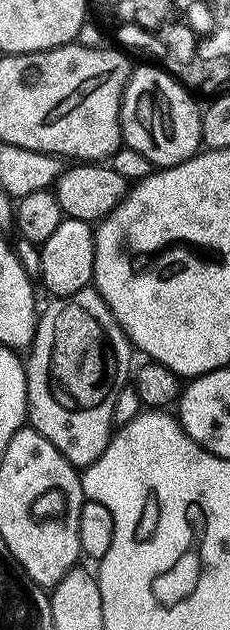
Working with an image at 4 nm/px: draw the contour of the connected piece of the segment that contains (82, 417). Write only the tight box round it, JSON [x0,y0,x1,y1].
[25,285,134,468]

